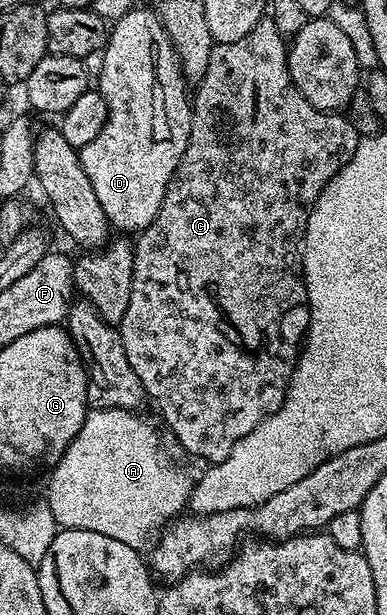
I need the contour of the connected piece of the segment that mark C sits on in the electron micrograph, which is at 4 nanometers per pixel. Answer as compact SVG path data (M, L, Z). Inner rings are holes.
M269 17L259 20L247 37L214 46L207 61L207 73L203 73L201 82L196 84L191 106L193 116L187 149L167 185L167 193L163 193L163 205L159 205L155 221L151 221L148 229L140 232L135 239L131 301L127 301L127 313L123 313L119 330L123 349L127 349L127 361L131 361L131 369L135 369L139 381L143 381L146 396L161 410L166 425L173 430L182 449L206 459L206 464L212 465L223 461L227 453L235 449L235 441L247 437L247 433L272 415L285 399L297 356L309 331L309 298L305 274L301 271L301 248L305 242L307 217L331 177L335 177L335 173L339 173L339 169L351 161L359 136L344 114L315 109L315 105L311 105L311 101L307 101L307 97L295 89L289 76L286 40L277 32Z

